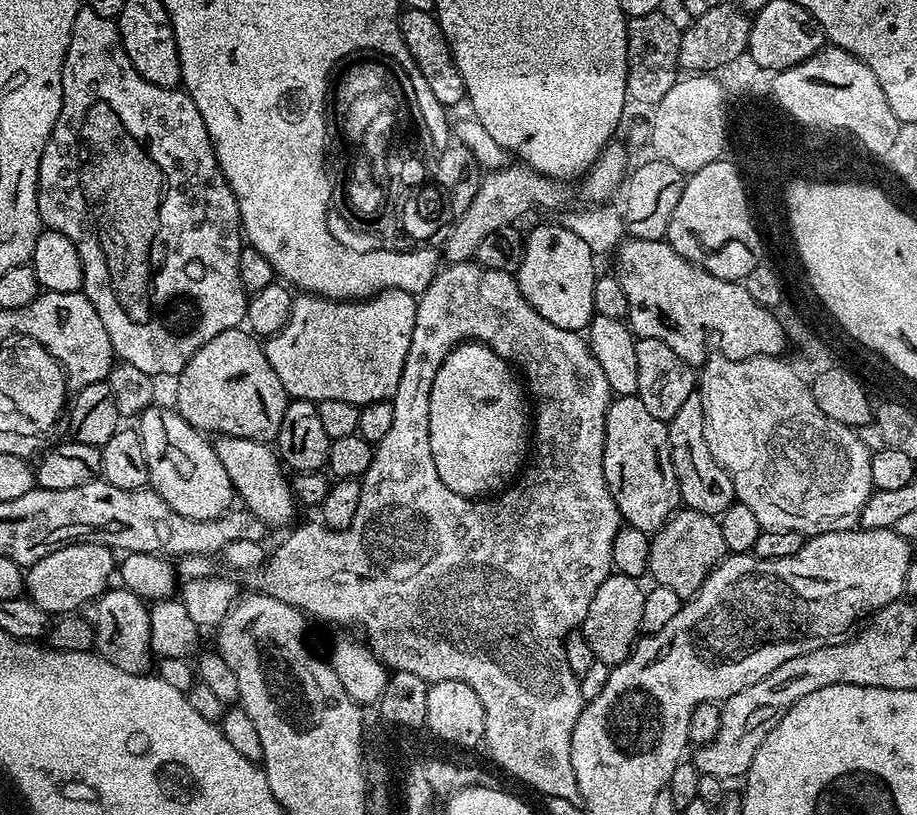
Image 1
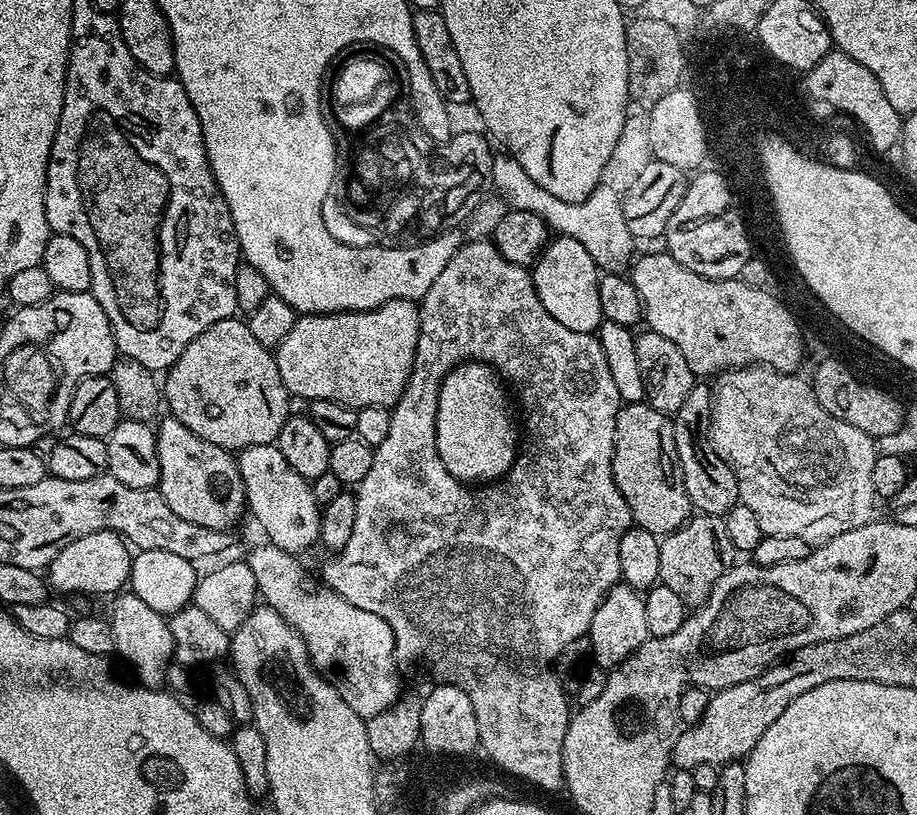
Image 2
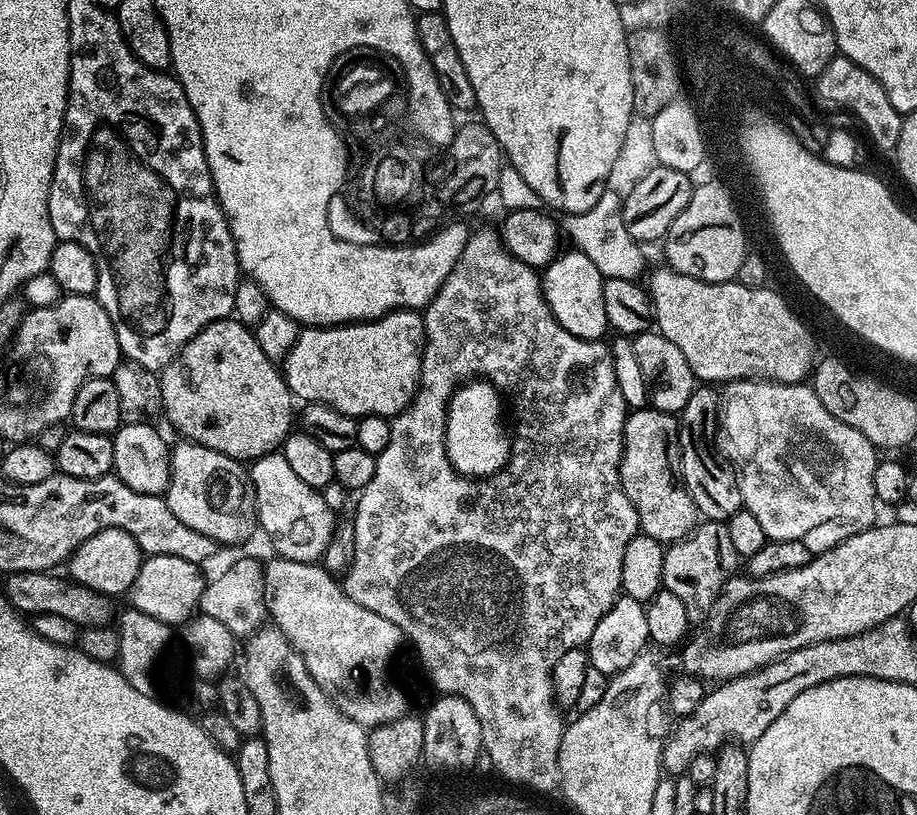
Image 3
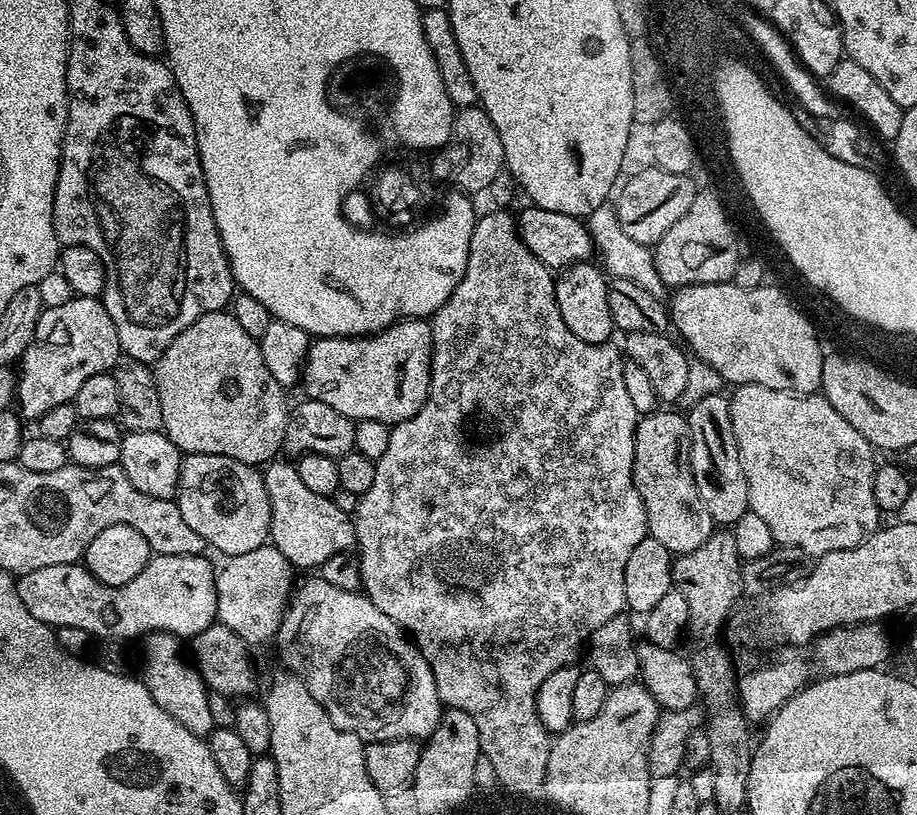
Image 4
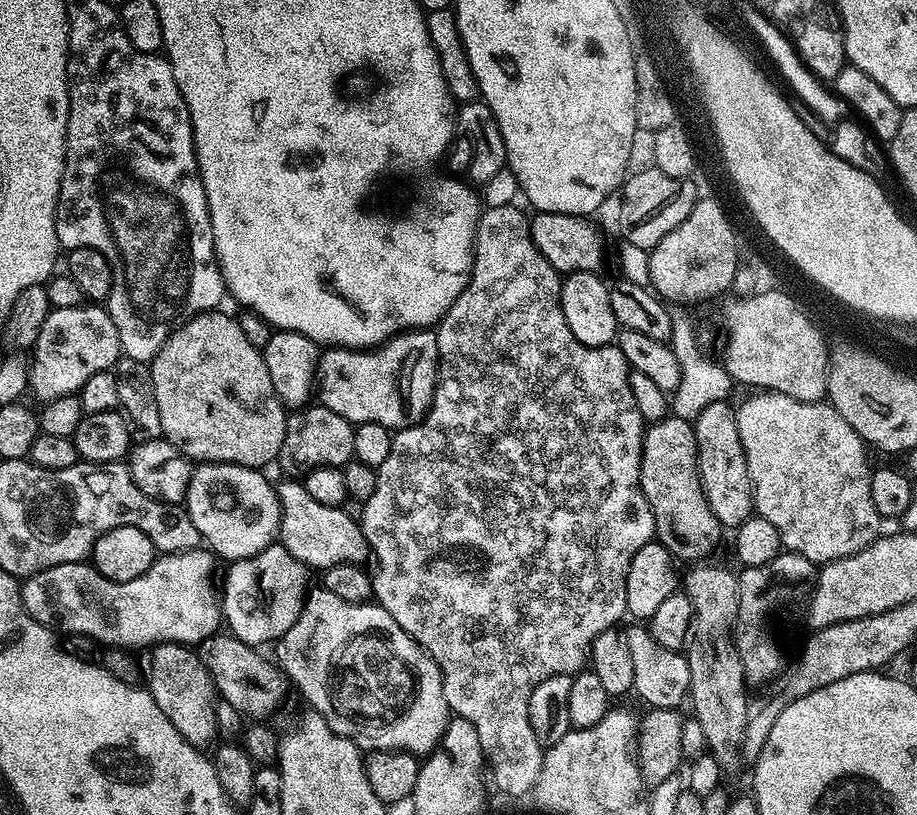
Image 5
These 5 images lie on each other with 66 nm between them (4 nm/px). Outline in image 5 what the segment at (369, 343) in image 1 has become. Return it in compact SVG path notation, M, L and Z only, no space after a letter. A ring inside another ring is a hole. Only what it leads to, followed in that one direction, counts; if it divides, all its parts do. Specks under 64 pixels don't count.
M409 330L371 350L329 347L318 365L318 400L352 425L374 422L390 430L423 420L432 404L440 355L432 330Z

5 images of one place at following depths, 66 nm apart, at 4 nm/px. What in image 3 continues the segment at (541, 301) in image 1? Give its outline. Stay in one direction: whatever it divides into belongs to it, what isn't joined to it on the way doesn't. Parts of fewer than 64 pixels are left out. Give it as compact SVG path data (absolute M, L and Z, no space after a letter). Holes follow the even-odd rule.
M575 250L561 251L542 272L544 297L554 318L558 318L558 322L566 330L570 330L570 334L583 340L603 341L604 332L609 331L606 302L602 298L604 282L604 275L600 273L598 266L594 266L594 262L586 258L586 254Z

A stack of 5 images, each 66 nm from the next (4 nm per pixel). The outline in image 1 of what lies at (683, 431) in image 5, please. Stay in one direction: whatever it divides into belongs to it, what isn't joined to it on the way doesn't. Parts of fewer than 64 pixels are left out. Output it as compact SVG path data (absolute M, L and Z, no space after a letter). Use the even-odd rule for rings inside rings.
M635 395L616 396L606 410L602 470L606 486L620 511L621 521L627 527L654 534L672 517L672 513L681 507L680 487L668 441L668 425L665 421L654 418L654 414L650 414L650 410L646 410L646 406L642 406L642 402Z

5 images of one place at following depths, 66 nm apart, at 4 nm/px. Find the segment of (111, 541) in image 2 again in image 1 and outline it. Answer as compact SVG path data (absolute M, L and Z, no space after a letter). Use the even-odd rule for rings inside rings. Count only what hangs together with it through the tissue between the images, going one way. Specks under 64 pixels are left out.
M67 544L42 558L38 562L27 565L26 568L26 595L33 600L42 610L50 614L72 614L83 604L91 605L103 592L108 591L113 583L112 571L117 571L118 560L115 560L113 549L106 544Z

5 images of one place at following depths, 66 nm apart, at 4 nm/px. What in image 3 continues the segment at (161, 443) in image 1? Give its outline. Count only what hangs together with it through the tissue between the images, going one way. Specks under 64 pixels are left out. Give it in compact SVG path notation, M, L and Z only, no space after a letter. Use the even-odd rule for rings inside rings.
M180 442L170 452L172 469L166 499L170 510L190 530L206 534L217 545L240 544L258 528L256 493L252 491L250 472L241 461L201 444Z

